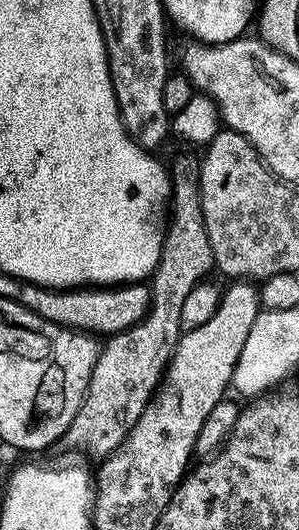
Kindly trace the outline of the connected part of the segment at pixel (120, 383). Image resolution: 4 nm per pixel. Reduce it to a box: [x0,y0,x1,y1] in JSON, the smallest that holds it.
[55,154,214,462]

